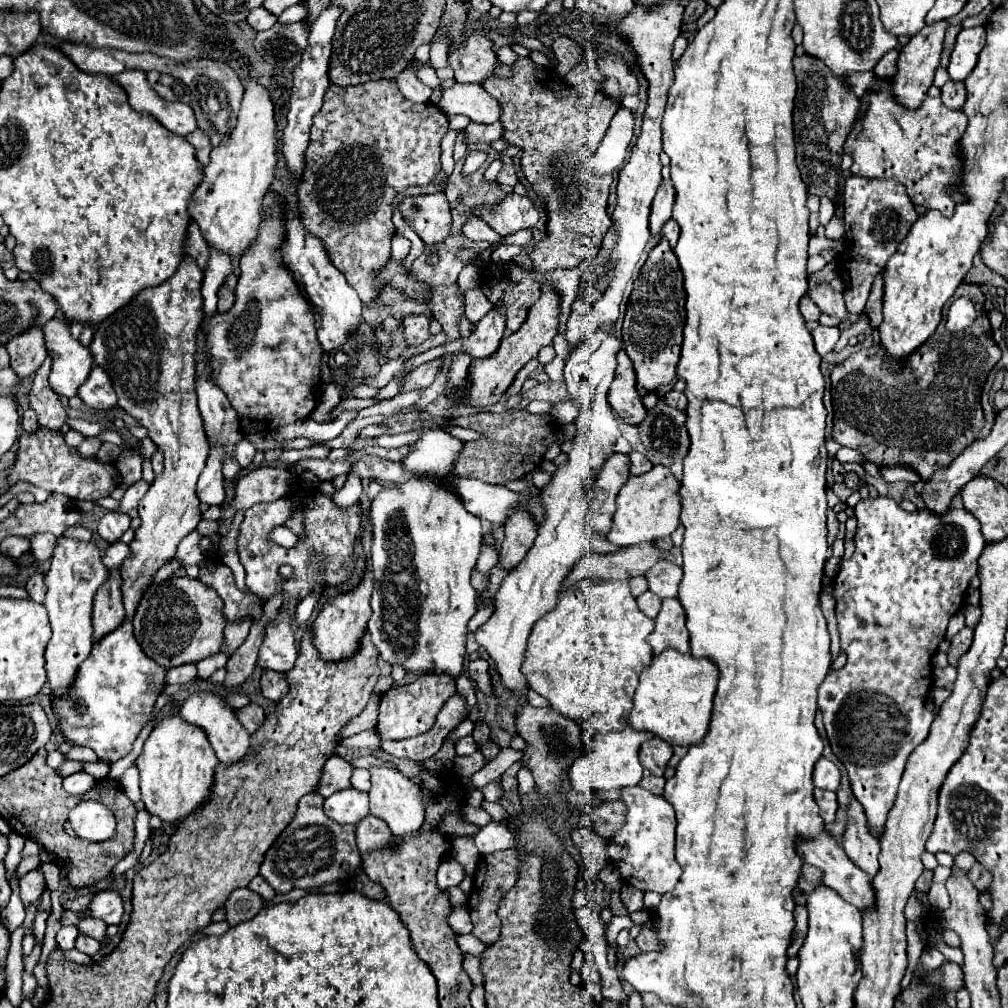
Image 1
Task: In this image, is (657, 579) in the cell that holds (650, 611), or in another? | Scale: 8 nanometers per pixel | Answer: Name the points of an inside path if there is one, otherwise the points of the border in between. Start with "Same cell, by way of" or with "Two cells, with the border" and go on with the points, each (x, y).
Two cells, with the border (649, 589), (650, 592), (653, 592), (654, 594), (656, 594), (656, 596), (658, 596), (658, 598), (661, 598), (662, 600)

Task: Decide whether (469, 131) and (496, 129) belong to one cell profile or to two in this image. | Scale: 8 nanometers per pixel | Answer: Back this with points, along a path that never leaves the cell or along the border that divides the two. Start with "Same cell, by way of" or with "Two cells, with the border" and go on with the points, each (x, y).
Same cell, by way of (486, 137)

